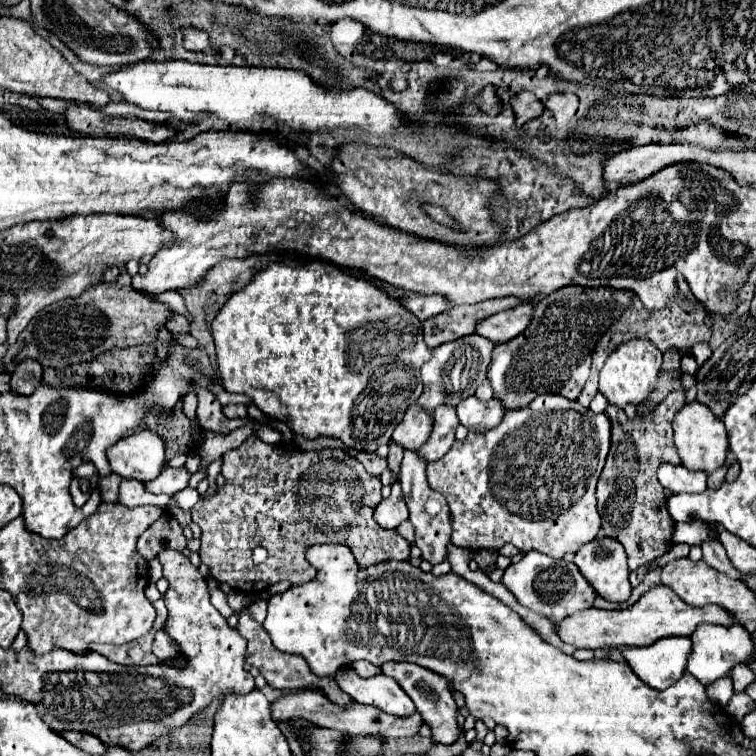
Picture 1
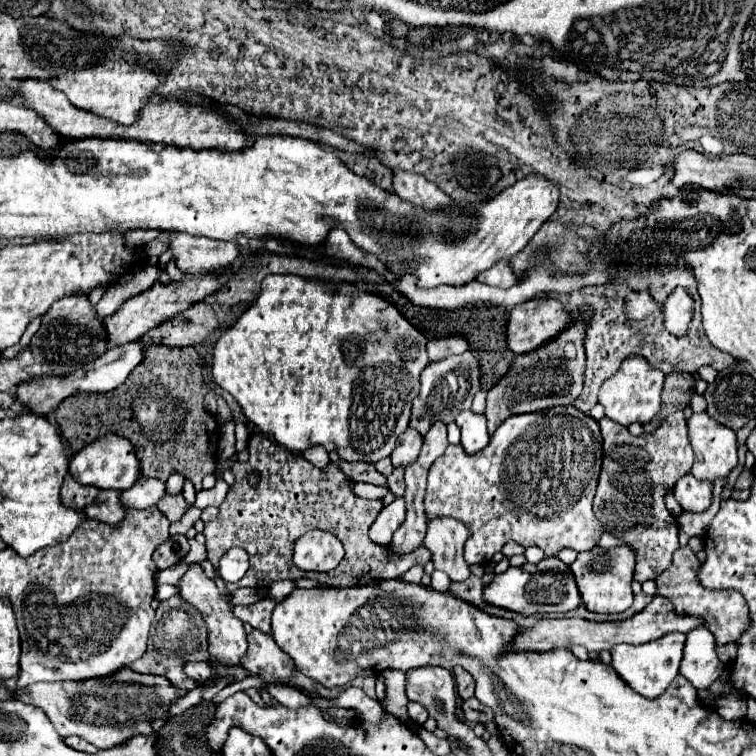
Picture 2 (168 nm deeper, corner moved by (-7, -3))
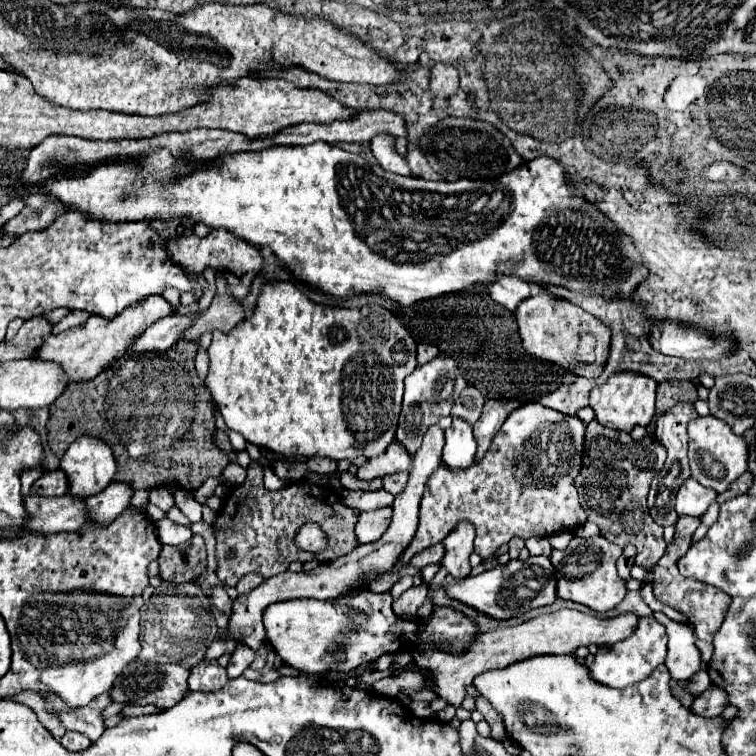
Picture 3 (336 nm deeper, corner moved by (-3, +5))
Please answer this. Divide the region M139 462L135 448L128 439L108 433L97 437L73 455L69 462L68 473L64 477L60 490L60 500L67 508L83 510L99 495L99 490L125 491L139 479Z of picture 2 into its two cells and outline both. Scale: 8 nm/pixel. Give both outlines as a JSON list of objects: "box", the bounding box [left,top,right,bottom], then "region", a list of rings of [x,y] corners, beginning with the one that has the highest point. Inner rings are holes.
[{"box":[68,433,141,492],"region":[[[112,433],[97,437],[95,441],[74,454],[69,462],[68,472],[75,481],[83,485],[91,485],[100,490],[116,489],[122,492],[131,488],[141,476],[135,448],[131,442]]]},{"box":[60,473,99,510],"region":[[[66,473],[60,490],[60,500],[67,508],[83,510],[86,505],[90,505],[99,495],[97,487],[83,485]]]}]

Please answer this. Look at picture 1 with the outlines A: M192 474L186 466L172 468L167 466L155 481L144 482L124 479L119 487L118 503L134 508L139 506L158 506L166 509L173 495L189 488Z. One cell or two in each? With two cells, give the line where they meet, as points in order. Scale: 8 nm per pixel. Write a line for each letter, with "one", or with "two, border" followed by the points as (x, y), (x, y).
A: two, border (147, 483), (146, 485), (154, 493), (166, 494), (171, 497)

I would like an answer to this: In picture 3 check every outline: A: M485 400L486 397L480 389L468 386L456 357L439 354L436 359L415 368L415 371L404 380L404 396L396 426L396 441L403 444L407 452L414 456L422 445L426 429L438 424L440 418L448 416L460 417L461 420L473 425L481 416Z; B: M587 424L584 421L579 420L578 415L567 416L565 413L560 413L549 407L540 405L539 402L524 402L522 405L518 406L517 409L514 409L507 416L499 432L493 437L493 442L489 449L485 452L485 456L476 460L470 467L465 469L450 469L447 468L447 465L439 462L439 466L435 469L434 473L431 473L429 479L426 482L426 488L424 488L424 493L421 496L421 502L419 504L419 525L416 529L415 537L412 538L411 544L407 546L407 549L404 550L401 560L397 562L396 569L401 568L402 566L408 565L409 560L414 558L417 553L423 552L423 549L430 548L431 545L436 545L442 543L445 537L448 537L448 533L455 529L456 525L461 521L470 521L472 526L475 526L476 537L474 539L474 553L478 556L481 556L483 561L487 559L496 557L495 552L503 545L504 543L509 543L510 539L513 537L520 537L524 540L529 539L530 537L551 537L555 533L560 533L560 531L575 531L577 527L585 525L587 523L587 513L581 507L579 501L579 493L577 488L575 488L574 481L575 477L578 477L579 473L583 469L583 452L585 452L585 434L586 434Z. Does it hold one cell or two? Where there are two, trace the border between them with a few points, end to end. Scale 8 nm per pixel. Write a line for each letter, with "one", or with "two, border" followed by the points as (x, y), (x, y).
A: two, border (468, 388), (452, 404), (450, 415)
B: one

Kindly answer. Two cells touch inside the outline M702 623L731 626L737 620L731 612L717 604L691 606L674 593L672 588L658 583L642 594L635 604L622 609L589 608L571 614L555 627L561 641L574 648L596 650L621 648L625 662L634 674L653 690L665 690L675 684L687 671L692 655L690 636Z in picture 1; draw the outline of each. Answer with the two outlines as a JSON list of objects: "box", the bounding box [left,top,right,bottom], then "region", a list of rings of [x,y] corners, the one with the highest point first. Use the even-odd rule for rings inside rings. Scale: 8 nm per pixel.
[{"box":[555,583,737,650],"region":[[[658,583],[642,594],[635,604],[622,609],[589,608],[577,614],[571,614],[555,627],[561,641],[574,648],[596,650],[615,647],[650,646],[661,638],[672,636],[690,637],[702,623],[731,626],[737,620],[731,612],[717,604],[705,607],[691,606],[674,593],[672,588]]]},{"box":[622,637,692,690],"region":[[[690,637],[661,638],[650,646],[622,648],[625,662],[653,690],[665,690],[687,671],[692,655]]]}]

